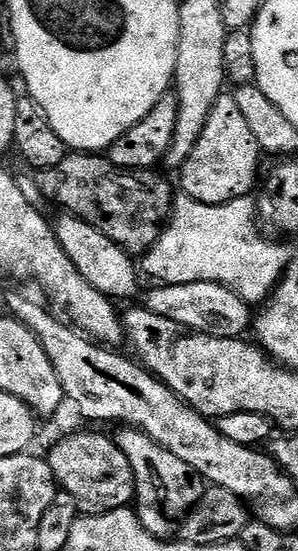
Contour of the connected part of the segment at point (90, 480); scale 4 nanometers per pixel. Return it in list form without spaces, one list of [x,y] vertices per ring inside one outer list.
[[[79,431],[76,435],[67,435],[51,452],[46,452],[45,458],[51,467],[58,490],[70,497],[83,515],[104,515],[128,506],[135,498],[133,465],[129,465],[129,457],[121,453],[110,434],[107,436],[98,435],[95,431]]]

